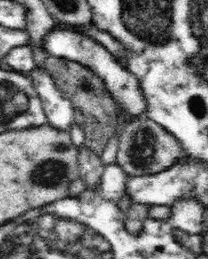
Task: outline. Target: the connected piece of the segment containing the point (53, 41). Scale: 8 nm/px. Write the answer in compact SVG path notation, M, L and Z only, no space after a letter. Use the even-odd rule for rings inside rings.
M55 26L48 30L48 34L42 38L41 47L47 50L50 55L62 57L71 61L76 61L86 65L91 72L98 73L98 78L103 80L108 92L111 94L116 104L124 104L124 110L130 114L142 114L142 119L146 120L148 101L144 97L144 93L140 89L140 81L132 71L122 68L120 64L116 64L115 56L105 46L100 45L96 40L84 33L74 32L72 30L57 29Z

